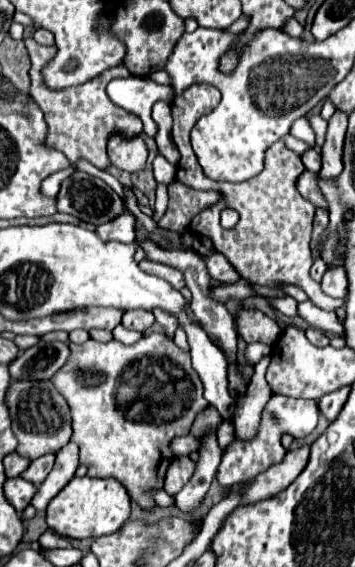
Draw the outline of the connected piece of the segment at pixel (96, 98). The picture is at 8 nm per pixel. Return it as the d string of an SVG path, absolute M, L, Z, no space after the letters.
M25 38L23 40L31 56L31 86L29 86L29 94L31 98L37 102L37 106L43 110L45 114L45 122L47 122L47 136L45 136L45 144L49 148L55 148L59 152L63 152L71 162L75 162L77 158L85 158L89 160L93 166L105 170L111 162L107 158L107 136L113 130L119 130L125 136L137 136L143 130L143 124L139 120L139 116L115 106L109 96L105 94L105 86L119 76L131 76L131 72L123 66L117 64L109 70L105 70L103 74L87 80L85 84L79 86L69 86L63 90L51 90L45 82L43 82L43 68L55 58L57 48L55 46L41 46L37 44L33 38Z

